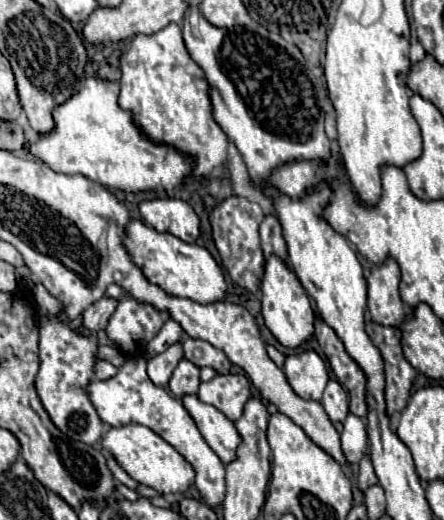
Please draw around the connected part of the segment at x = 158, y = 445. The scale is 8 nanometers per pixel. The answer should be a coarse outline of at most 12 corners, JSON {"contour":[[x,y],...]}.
{"contour":[[140,424],[110,428],[102,448],[164,496],[194,482],[192,466]]}

